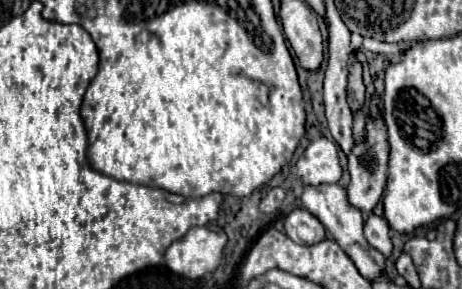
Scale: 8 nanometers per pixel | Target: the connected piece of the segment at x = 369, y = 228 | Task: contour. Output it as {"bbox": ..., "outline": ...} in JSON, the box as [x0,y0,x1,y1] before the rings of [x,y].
{"bbox":[365,213,393,257],"outline":[[[375,213],[367,215],[367,219],[365,219],[365,239],[369,241],[371,247],[379,249],[385,257],[391,255],[393,243],[389,239],[389,225],[383,217],[379,217]]]}

